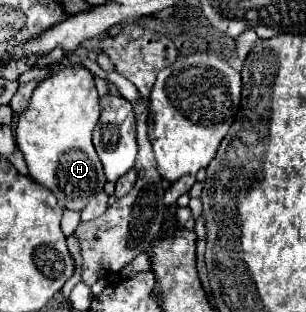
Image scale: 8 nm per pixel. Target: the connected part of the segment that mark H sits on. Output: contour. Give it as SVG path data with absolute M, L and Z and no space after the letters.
M64 68L34 90L26 110L18 114L16 148L28 166L28 176L52 190L62 208L80 212L92 194L104 190L102 162L92 146L92 130L100 118L94 76L86 68Z

